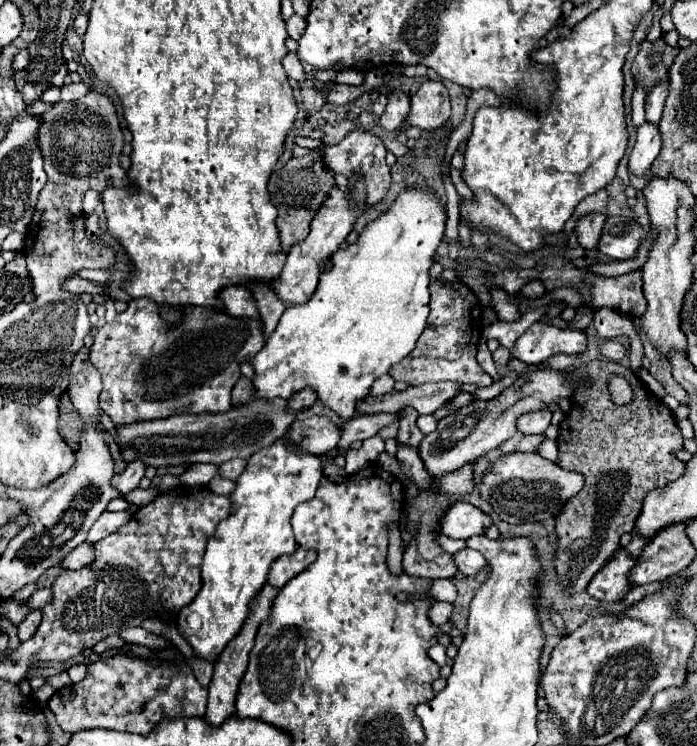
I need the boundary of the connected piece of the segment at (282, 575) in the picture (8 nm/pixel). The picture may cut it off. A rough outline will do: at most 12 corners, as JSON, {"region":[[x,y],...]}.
{"region":[[297,548],[271,564],[267,582],[281,590],[315,562],[313,550]]}

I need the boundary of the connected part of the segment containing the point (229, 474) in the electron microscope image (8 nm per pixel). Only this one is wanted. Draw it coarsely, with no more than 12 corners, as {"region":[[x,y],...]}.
{"region":[[245,460],[221,464],[221,476],[235,480],[245,470]]}

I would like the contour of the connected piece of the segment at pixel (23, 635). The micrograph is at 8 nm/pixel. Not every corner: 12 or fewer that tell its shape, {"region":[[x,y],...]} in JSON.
{"region":[[33,612],[21,622],[21,642],[37,632],[41,624],[41,612]]}

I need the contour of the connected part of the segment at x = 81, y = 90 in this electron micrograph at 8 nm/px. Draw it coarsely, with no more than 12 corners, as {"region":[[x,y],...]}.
{"region":[[83,82],[61,87],[61,101],[80,100],[89,93]]}

